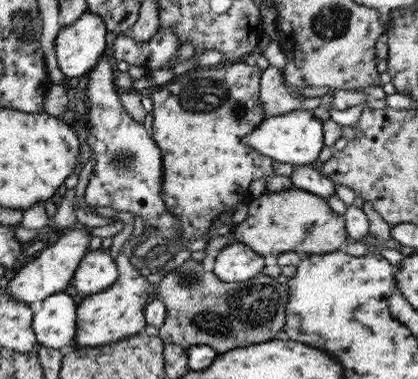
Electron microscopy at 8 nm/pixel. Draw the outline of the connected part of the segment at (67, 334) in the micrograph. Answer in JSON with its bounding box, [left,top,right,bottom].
[31,290,76,353]

